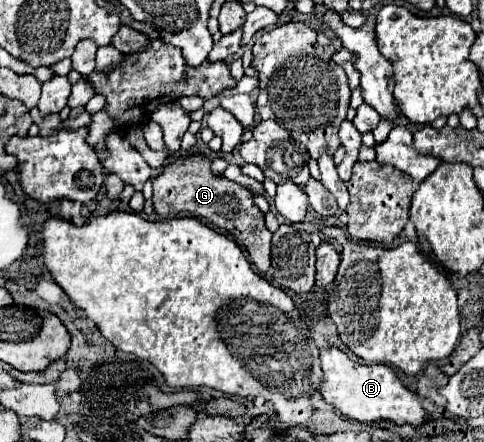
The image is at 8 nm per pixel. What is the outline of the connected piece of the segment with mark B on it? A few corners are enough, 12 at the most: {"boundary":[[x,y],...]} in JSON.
{"boundary":[[319,351],[319,393],[361,423],[421,425],[427,411],[389,365]]}

